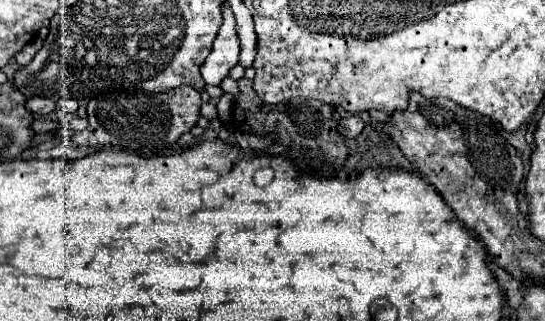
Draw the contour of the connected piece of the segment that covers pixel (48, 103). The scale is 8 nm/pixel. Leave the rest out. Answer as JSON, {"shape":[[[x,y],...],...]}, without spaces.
{"shape":[[[32,97],[26,101],[26,109],[30,113],[38,113],[38,115],[48,115],[48,113],[56,111],[56,107],[58,107],[58,103],[48,97]]]}

